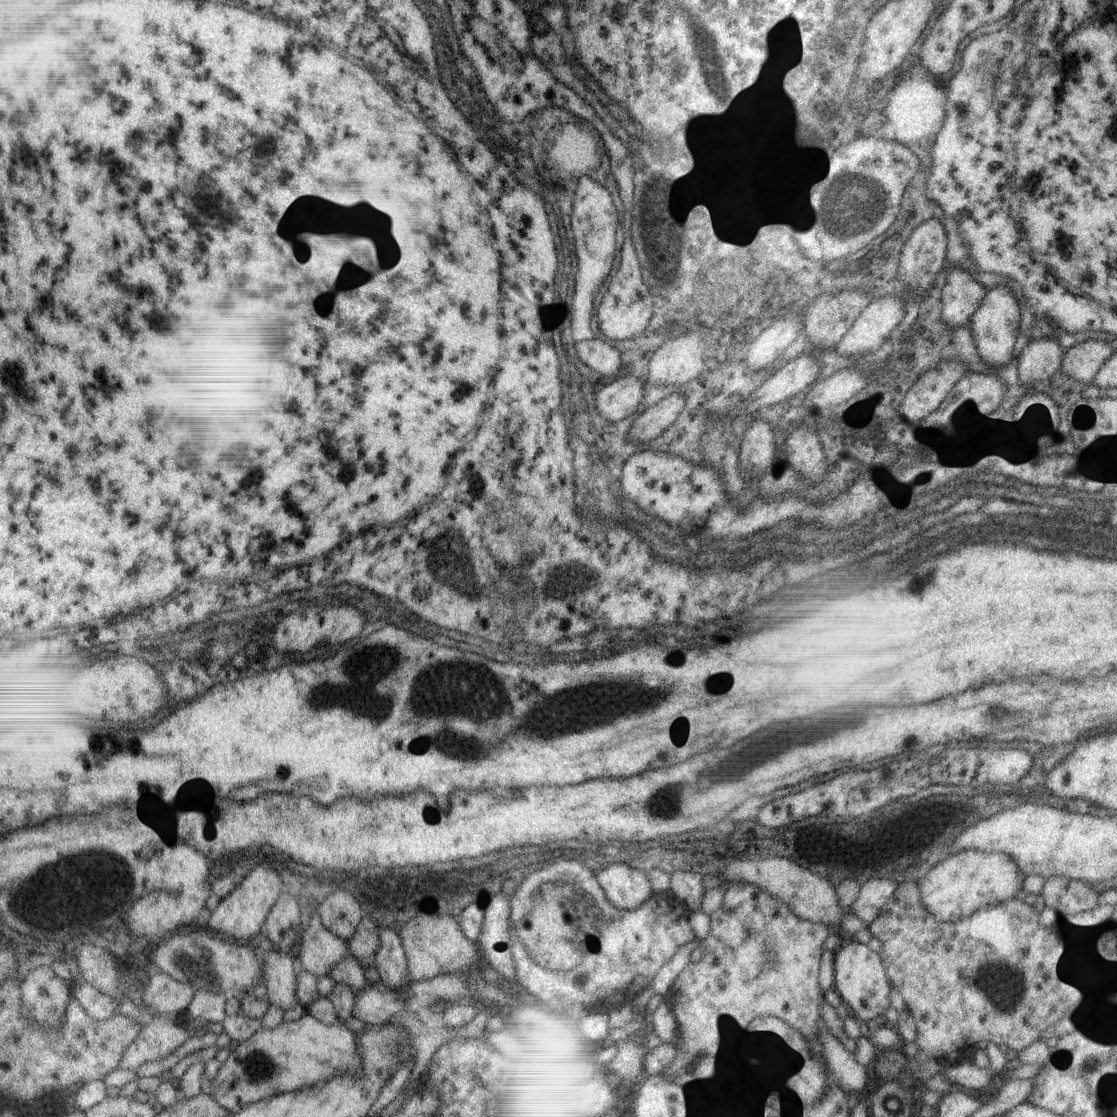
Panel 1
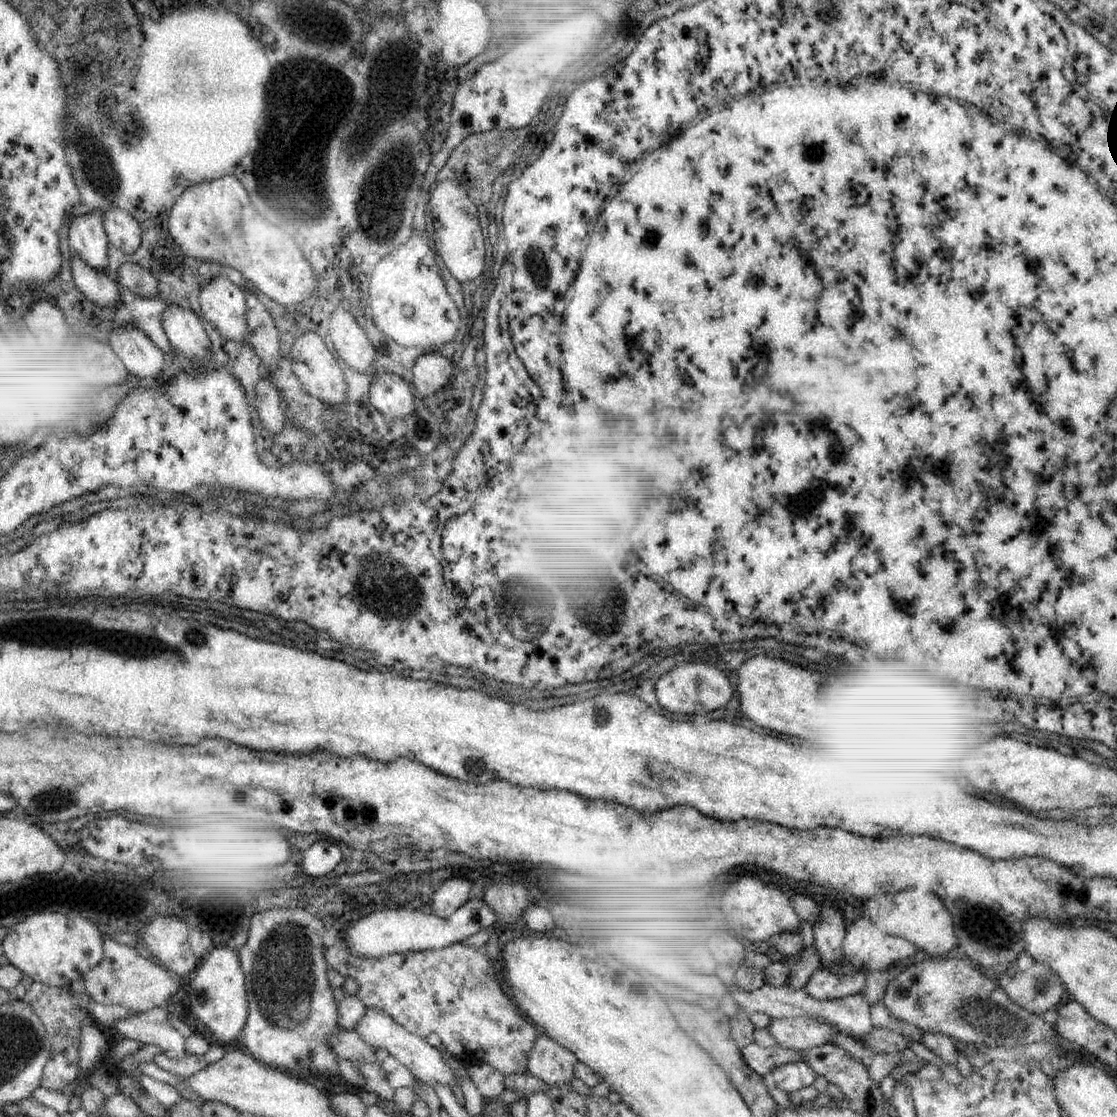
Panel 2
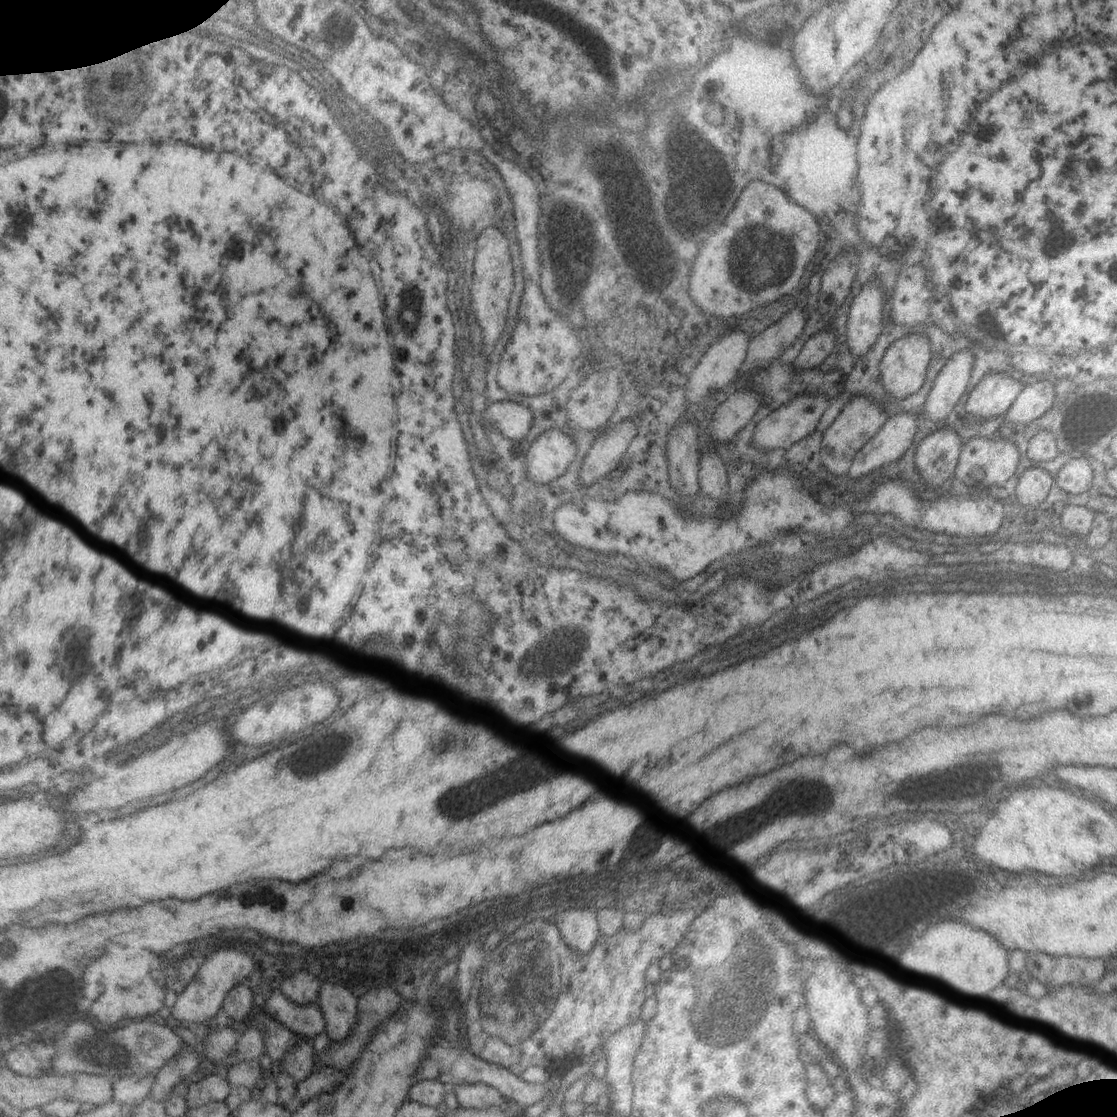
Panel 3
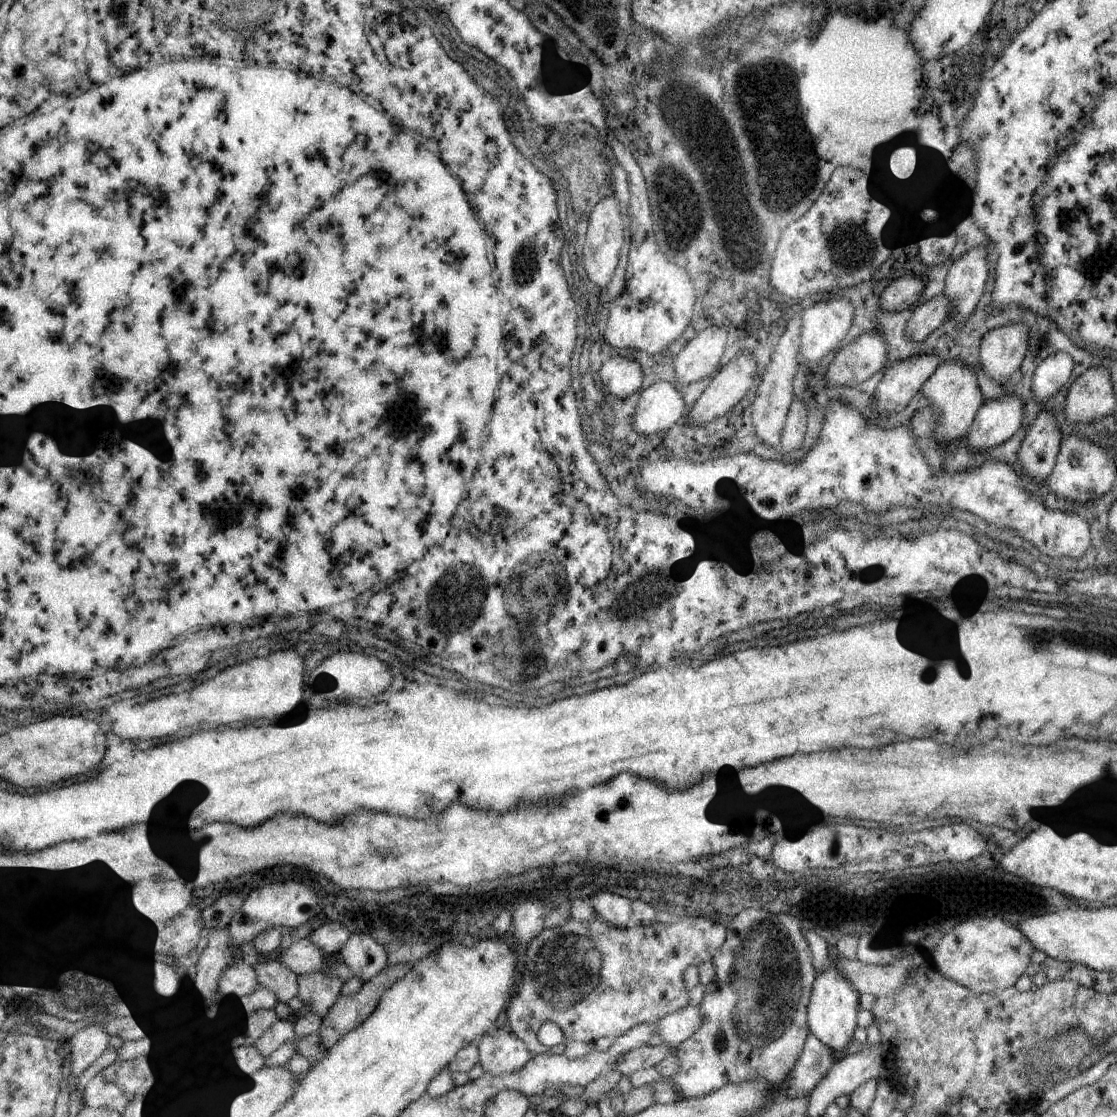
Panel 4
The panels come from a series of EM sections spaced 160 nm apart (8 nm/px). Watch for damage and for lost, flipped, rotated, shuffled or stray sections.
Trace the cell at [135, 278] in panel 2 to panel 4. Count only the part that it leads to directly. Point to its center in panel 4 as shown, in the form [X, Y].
[900, 295]

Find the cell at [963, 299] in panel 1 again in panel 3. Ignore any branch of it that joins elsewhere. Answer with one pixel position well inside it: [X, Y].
[864, 321]

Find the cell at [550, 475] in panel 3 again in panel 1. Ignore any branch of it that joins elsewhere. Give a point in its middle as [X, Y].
[621, 397]

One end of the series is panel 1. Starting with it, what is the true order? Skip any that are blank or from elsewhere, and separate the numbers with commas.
1, 3, 4, 2

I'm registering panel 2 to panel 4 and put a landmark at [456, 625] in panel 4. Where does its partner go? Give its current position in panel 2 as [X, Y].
[601, 638]

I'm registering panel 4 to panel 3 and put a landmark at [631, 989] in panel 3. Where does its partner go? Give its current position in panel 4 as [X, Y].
[676, 985]

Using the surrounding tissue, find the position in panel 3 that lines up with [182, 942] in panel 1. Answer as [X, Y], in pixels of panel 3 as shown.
[133, 1043]

